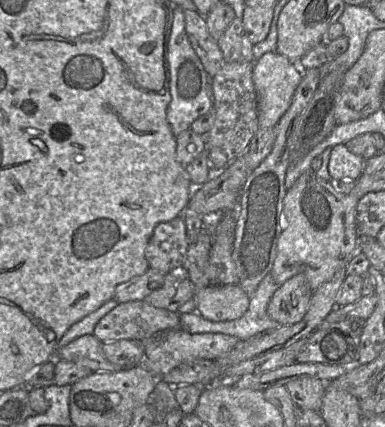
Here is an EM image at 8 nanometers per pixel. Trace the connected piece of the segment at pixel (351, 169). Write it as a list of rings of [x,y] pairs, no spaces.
[[[338,144],[331,149],[328,171],[334,180],[356,181],[363,173],[366,160],[352,153],[346,144]]]

